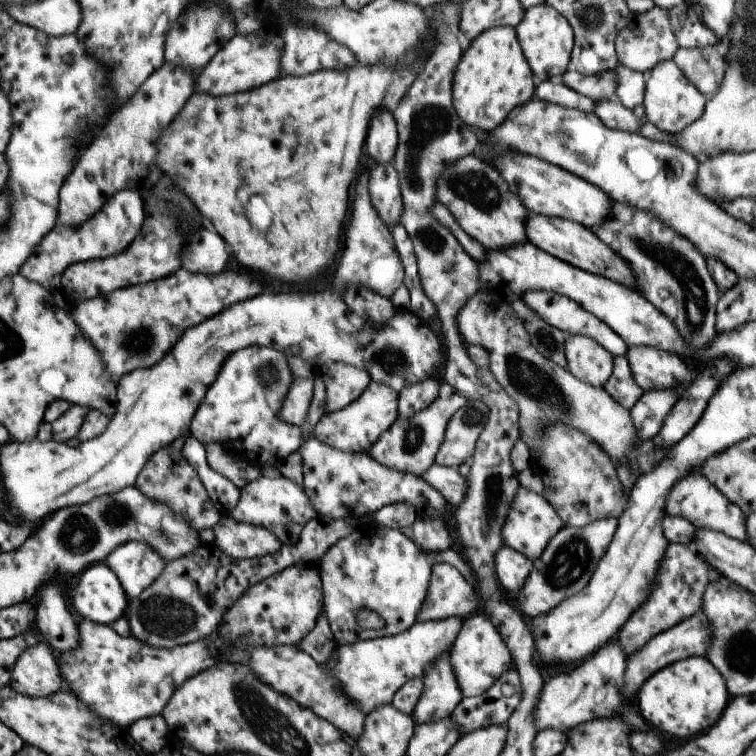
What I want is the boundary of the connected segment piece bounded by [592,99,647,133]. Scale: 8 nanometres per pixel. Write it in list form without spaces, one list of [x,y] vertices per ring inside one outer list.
[[[607,99],[594,104],[592,113],[606,128],[627,133],[638,133],[647,127],[640,126],[639,118],[632,110],[624,108],[618,101]]]

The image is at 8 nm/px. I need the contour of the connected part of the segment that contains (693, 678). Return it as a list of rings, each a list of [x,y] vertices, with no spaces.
[[[694,655],[662,667],[641,684],[635,708],[649,728],[659,734],[688,738],[708,730],[725,709],[729,695],[719,672],[704,658]]]

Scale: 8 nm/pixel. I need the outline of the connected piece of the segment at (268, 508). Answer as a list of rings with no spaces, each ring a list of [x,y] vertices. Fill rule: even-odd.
[[[258,477],[249,482],[240,489],[237,504],[227,514],[234,522],[265,528],[279,540],[281,545],[295,543],[305,524],[316,515],[302,486],[297,486],[284,477],[274,480]]]

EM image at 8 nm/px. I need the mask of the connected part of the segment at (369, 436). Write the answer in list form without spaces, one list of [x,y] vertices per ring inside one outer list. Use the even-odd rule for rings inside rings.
[[[370,381],[361,395],[349,405],[333,413],[324,413],[315,424],[310,436],[322,444],[342,452],[365,452],[365,449],[370,447],[396,420],[397,400],[397,391],[393,391],[384,383]]]

